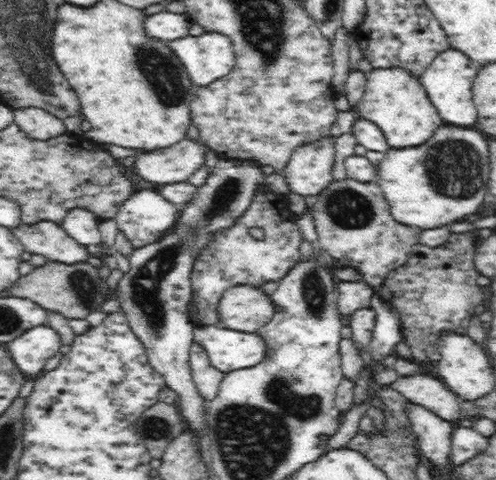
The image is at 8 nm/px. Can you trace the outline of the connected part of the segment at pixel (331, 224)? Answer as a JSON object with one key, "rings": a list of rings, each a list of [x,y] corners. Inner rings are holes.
{"rings":[[[334,179],[307,202],[318,234],[316,247],[329,252],[337,266],[355,268],[362,274],[362,280],[376,290],[391,270],[407,261],[413,246],[418,245],[418,232],[395,221],[377,181]]]}

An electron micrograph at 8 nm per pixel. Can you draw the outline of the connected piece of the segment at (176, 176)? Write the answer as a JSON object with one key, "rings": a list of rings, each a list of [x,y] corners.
{"rings":[[[183,139],[165,149],[156,149],[153,153],[139,154],[132,164],[131,176],[135,180],[148,185],[170,184],[188,180],[189,176],[198,168],[204,165],[204,152],[208,148],[199,141]]]}

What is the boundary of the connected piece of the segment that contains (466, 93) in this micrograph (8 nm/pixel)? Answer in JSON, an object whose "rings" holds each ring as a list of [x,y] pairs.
{"rings":[[[451,46],[438,53],[420,76],[423,88],[426,89],[430,101],[434,103],[434,108],[438,109],[443,124],[463,127],[476,124],[478,109],[473,103],[473,85],[480,67],[480,64],[476,65],[470,57]]]}

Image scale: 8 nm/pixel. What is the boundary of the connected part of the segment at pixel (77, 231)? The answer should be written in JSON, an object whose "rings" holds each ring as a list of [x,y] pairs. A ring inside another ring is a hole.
{"rings":[[[74,207],[68,210],[61,225],[81,245],[98,244],[102,236],[98,229],[100,220],[96,213],[86,207]]]}

